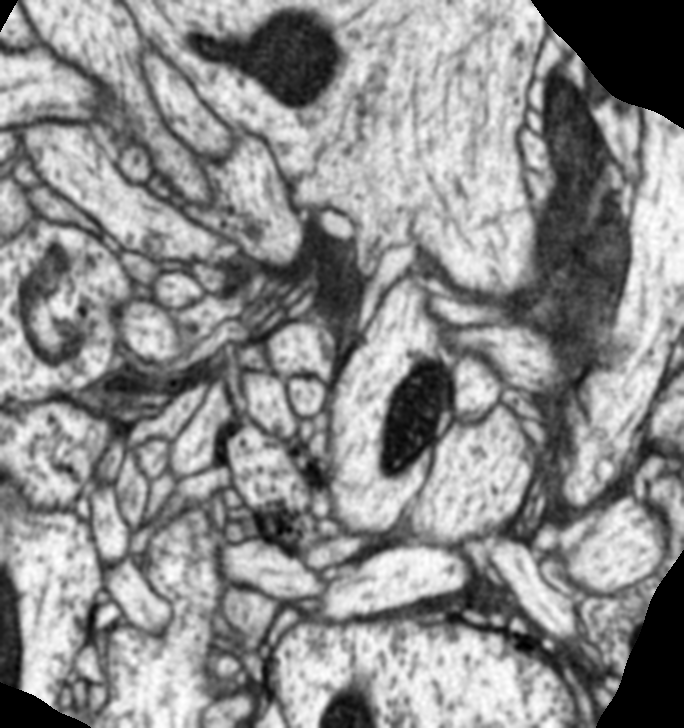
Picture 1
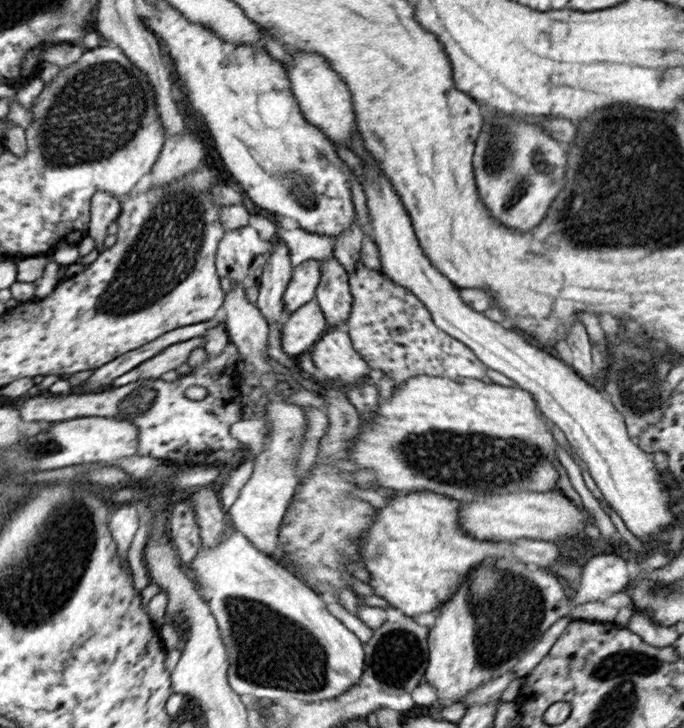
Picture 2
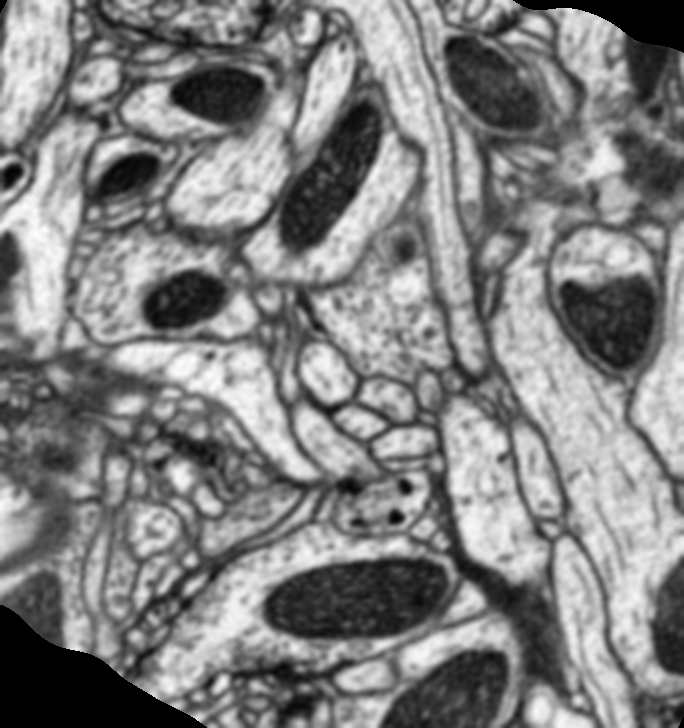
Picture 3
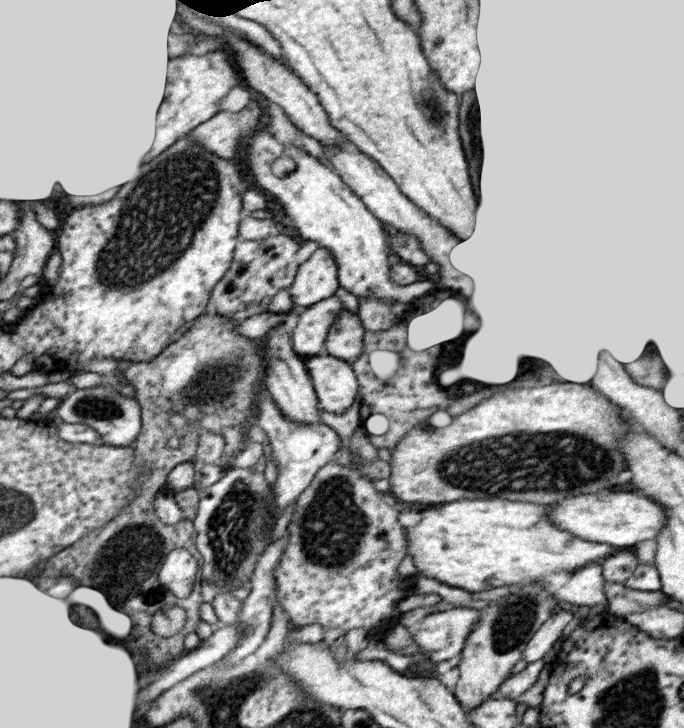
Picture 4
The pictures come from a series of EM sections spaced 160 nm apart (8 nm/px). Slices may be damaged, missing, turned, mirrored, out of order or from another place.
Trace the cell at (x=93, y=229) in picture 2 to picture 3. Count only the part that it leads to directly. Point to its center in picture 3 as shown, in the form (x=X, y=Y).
(x=378, y=672)

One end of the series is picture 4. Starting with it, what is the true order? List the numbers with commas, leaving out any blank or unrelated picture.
4, 3, 2, 1

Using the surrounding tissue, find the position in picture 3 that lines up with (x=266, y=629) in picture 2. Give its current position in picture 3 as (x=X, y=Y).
(x=13, y=305)

